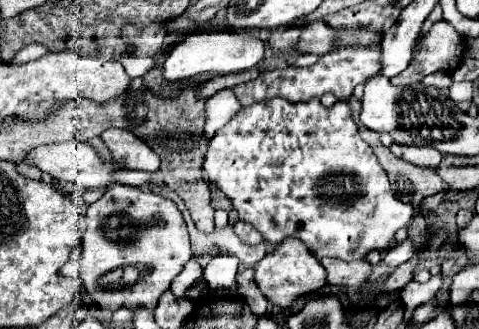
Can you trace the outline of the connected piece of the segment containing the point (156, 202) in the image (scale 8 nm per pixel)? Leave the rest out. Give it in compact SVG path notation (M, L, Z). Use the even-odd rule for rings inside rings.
M112 185L102 199L88 207L88 227L80 241L80 257L68 263L72 267L66 275L78 279L98 309L156 309L160 295L168 291L172 279L184 269L190 257L186 223L170 199L134 187ZM124 267L134 267L138 277L130 281L122 279Z

